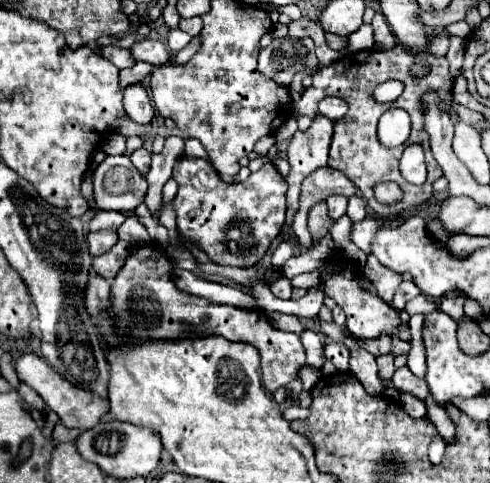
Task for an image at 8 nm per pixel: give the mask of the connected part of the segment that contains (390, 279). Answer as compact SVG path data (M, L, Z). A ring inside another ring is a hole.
M369 255L369 261L363 269L363 273L371 279L371 283L375 285L377 289L377 295L385 301L385 303L391 303L399 283L401 283L401 277L399 273L391 271L391 269L385 269L373 255Z

